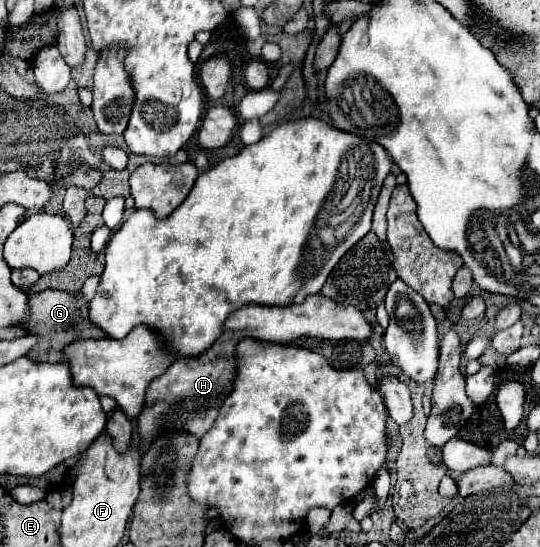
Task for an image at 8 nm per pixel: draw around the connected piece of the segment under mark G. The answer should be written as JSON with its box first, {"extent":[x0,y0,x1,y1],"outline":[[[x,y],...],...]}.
{"extent":[16,289,104,363],"outline":[[[46,289],[28,299],[30,317],[24,323],[16,323],[16,327],[26,329],[26,333],[36,335],[36,345],[28,351],[28,359],[36,363],[58,363],[62,359],[64,345],[70,345],[76,339],[102,339],[104,333],[90,323],[88,319],[88,301],[78,297],[76,293]]]}

